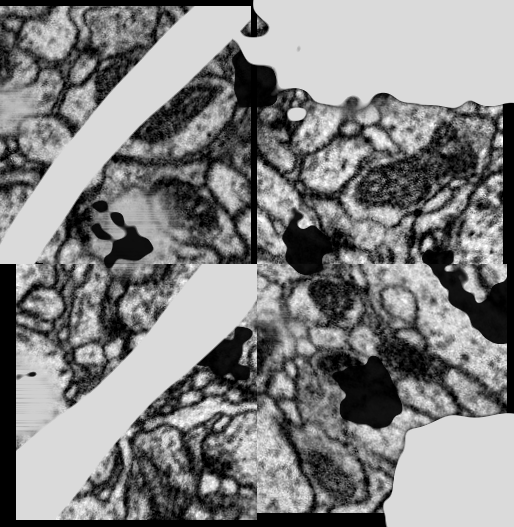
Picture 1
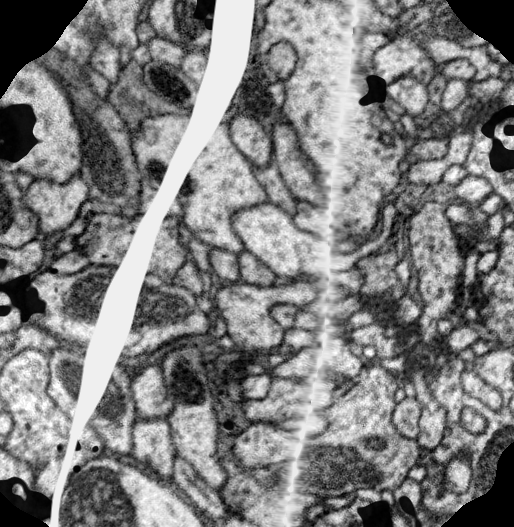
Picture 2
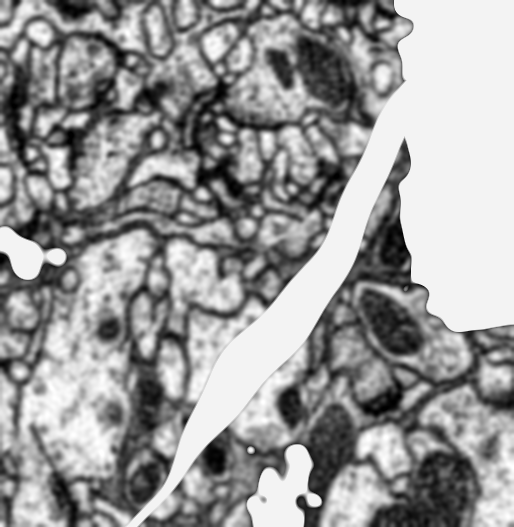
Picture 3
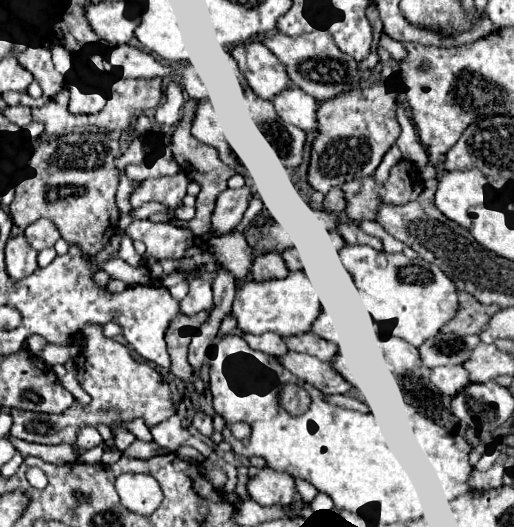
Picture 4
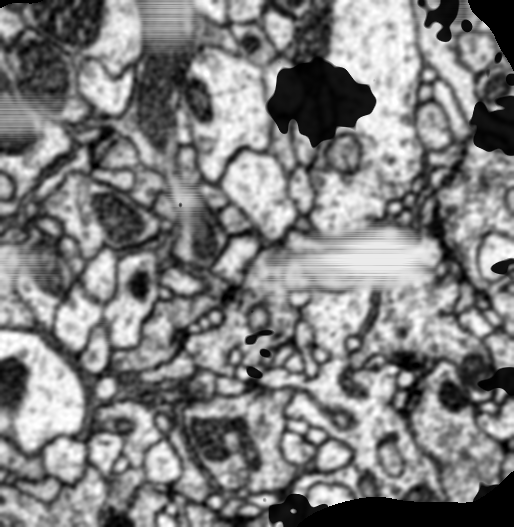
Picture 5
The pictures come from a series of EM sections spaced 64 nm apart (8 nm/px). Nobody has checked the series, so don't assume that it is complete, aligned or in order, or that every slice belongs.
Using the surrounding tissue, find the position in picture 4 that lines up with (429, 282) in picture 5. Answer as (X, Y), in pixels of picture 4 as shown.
(142, 420)

